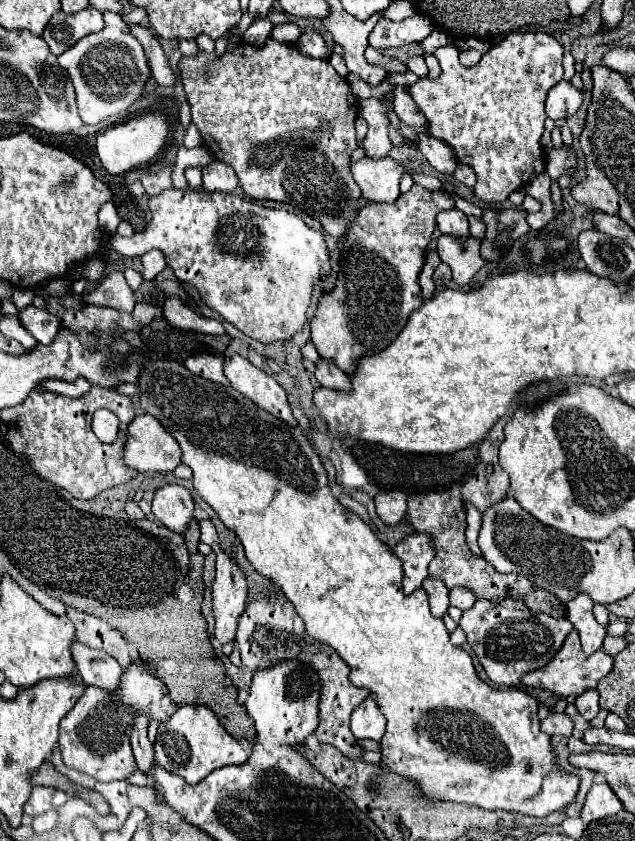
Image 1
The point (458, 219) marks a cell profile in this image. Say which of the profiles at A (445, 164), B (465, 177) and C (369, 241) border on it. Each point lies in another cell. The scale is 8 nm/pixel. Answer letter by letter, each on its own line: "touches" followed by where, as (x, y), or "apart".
A: apart
B: apart
C: touches (442, 211)

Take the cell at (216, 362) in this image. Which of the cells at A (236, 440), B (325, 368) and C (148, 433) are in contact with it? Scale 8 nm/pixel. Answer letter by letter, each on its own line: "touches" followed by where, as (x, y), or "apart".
A: touches (202, 377)
B: apart
C: apart

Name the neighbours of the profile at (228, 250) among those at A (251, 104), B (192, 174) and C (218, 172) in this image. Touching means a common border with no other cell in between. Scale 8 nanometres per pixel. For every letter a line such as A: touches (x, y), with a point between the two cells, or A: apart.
A: touches (251, 198)
B: touches (194, 190)
C: touches (216, 191)

